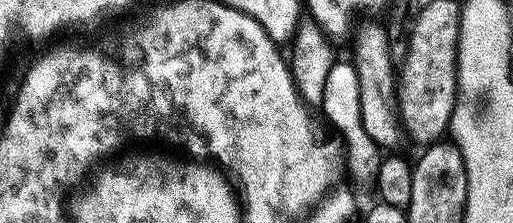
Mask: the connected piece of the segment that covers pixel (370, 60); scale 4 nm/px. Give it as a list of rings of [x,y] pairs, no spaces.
[[[383,27],[368,28],[360,36],[360,49],[356,52],[356,60],[354,59],[354,67],[356,76],[360,79],[360,109],[362,110],[362,126],[366,130],[366,134],[370,134],[370,138],[382,150],[396,150],[400,143],[406,140],[406,127],[400,116],[400,101],[398,99],[398,80],[394,73],[394,67],[388,53],[387,34]]]

